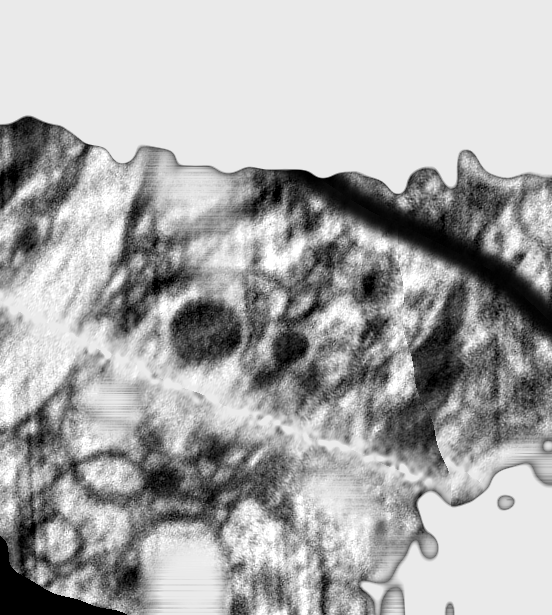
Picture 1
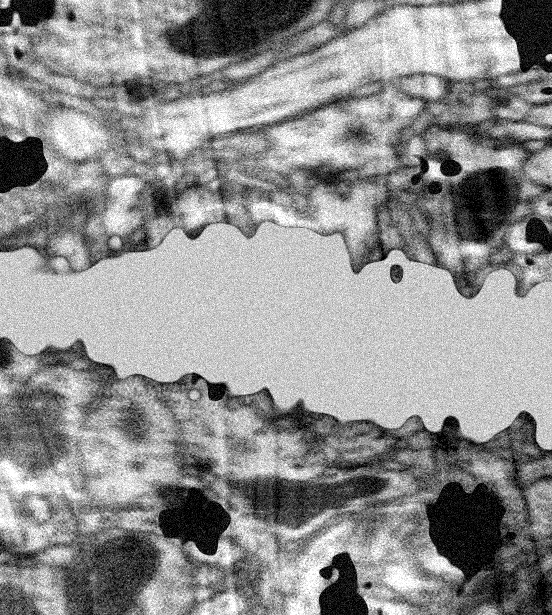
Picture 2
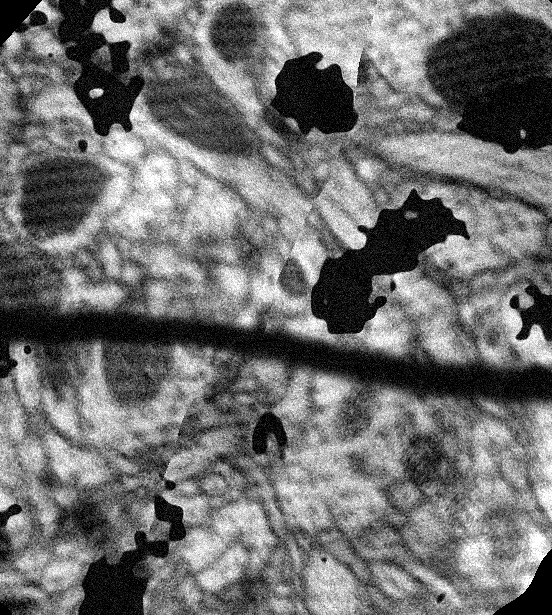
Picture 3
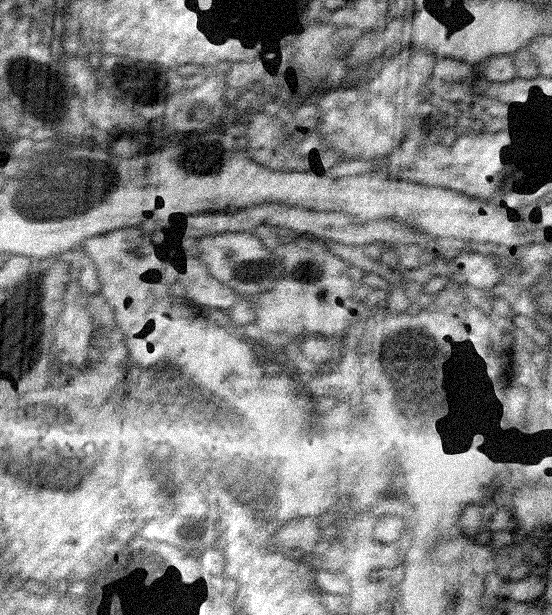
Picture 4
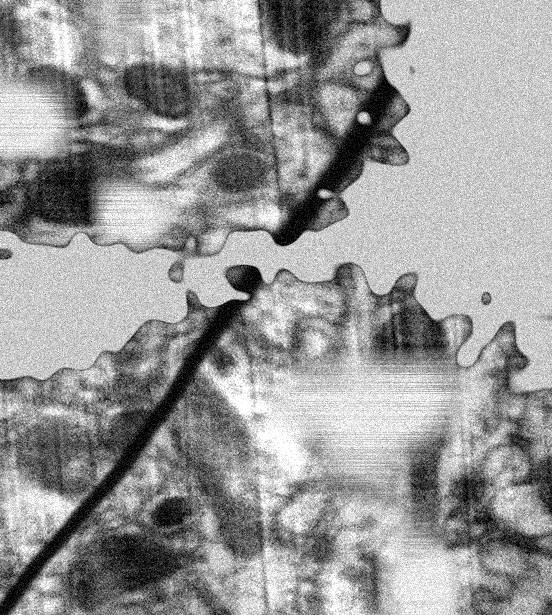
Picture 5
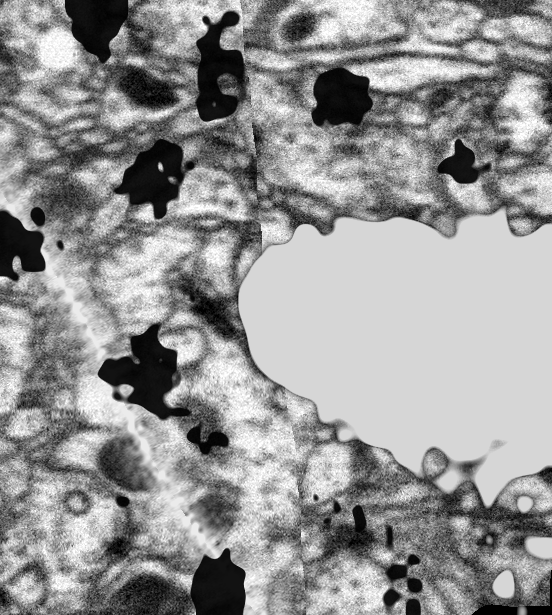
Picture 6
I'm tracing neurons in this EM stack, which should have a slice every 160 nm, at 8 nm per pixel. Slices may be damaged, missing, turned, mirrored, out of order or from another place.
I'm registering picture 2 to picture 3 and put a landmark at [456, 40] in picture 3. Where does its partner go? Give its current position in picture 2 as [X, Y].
[206, 13]

